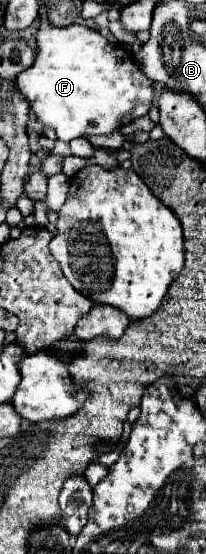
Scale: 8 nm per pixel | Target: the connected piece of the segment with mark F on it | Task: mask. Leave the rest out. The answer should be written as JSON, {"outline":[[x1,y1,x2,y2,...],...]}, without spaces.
{"outline":[[42,24,38,32,38,52,36,62,28,70,24,70,18,80,18,90,28,98,30,108,34,110,38,122,44,126,52,126,58,132,58,140,70,142,88,134,110,134,120,126,120,118,132,114,132,118,140,118,150,112,156,102,154,96,154,80,150,80,130,58,120,58,118,48,110,46,108,40,86,26,66,26,56,28,50,24]]}

